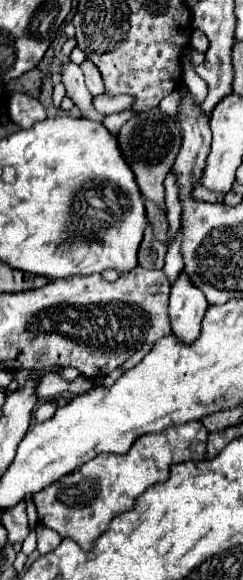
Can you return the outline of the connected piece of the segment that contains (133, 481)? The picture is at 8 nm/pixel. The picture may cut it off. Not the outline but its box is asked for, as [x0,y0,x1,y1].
[33,421,209,549]

